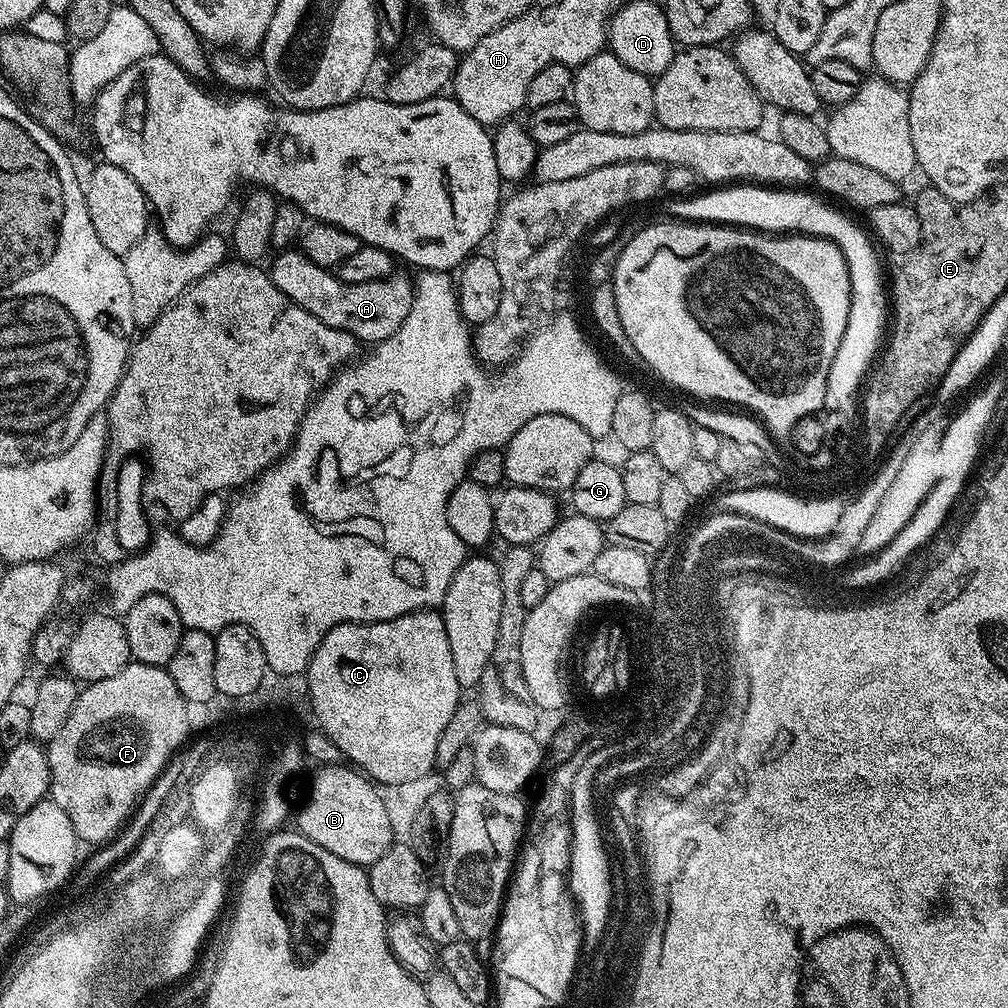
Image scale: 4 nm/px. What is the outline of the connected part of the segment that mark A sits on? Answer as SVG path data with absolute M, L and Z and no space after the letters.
M276 260L270 267L272 281L280 285L282 294L286 294L298 306L302 306L310 314L314 314L326 326L334 326L338 330L346 330L356 337L357 341L371 346L381 340L390 338L406 322L406 314L410 314L410 306L414 295L414 284L411 279L393 274L384 280L375 280L365 284L346 284L336 286L329 296L324 296L324 288L320 284L287 284L284 281L284 264Z

